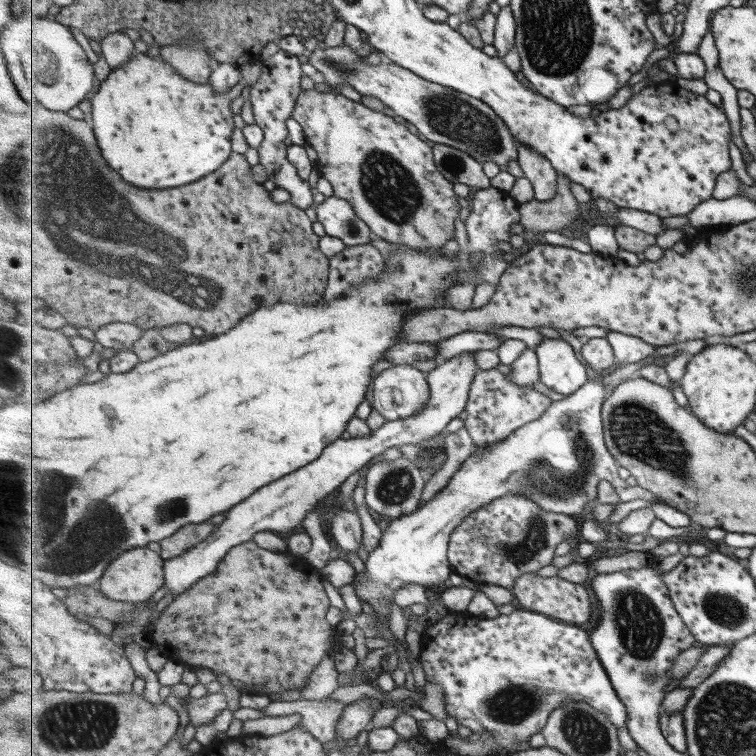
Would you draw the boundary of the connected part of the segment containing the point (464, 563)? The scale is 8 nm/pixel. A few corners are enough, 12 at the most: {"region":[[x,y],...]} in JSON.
{"region":[[510,493],[450,537],[453,571],[513,589],[581,539],[580,518]]}

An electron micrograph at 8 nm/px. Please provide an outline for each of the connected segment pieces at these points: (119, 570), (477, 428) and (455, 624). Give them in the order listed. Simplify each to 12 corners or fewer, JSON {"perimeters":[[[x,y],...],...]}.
{"perimeters":[[[126,551],[98,587],[110,600],[142,603],[165,583],[165,560]],[[479,370],[464,420],[476,447],[504,441],[549,396]],[[449,613],[419,661],[450,716],[515,750],[571,700],[627,708],[591,634]]]}

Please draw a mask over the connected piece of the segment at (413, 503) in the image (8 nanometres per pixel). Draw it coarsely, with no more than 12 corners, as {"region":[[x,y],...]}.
{"region":[[404,457],[366,473],[367,506],[395,520],[420,508],[425,480]]}

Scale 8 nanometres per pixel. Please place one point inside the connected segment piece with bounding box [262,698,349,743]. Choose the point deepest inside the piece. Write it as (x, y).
(320, 717)

